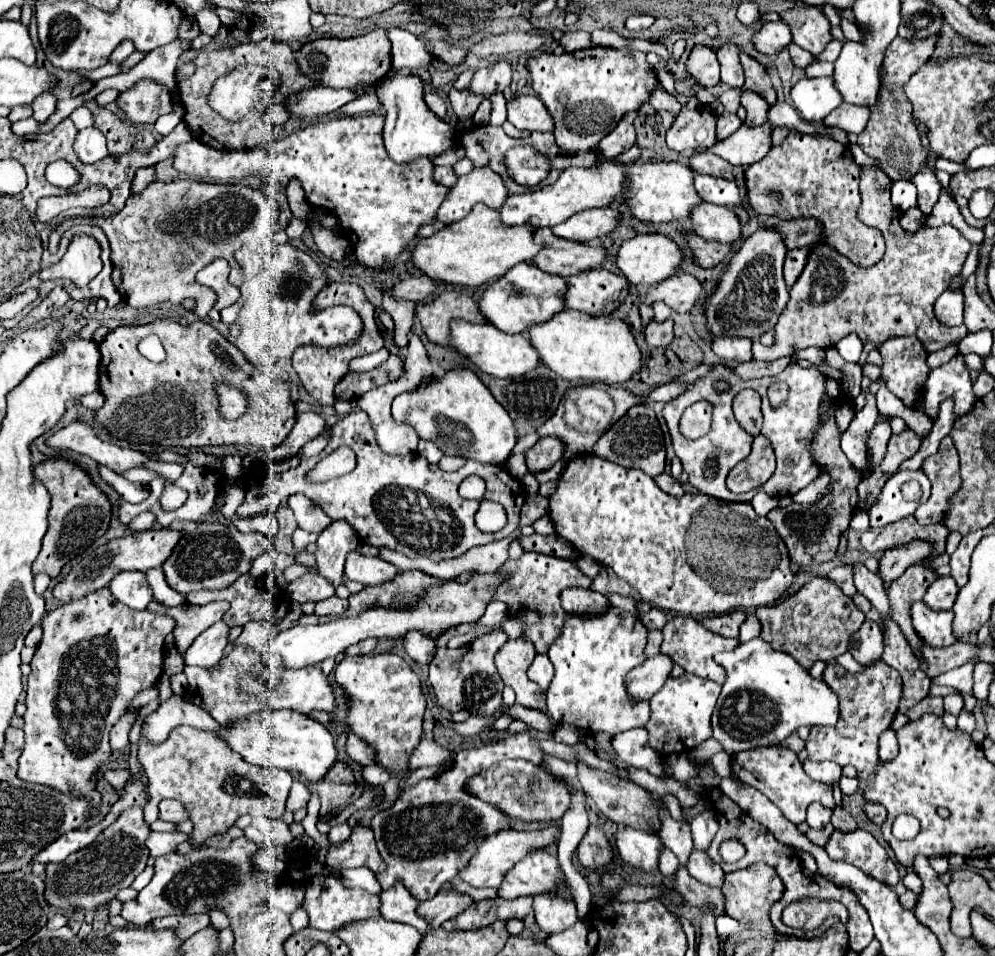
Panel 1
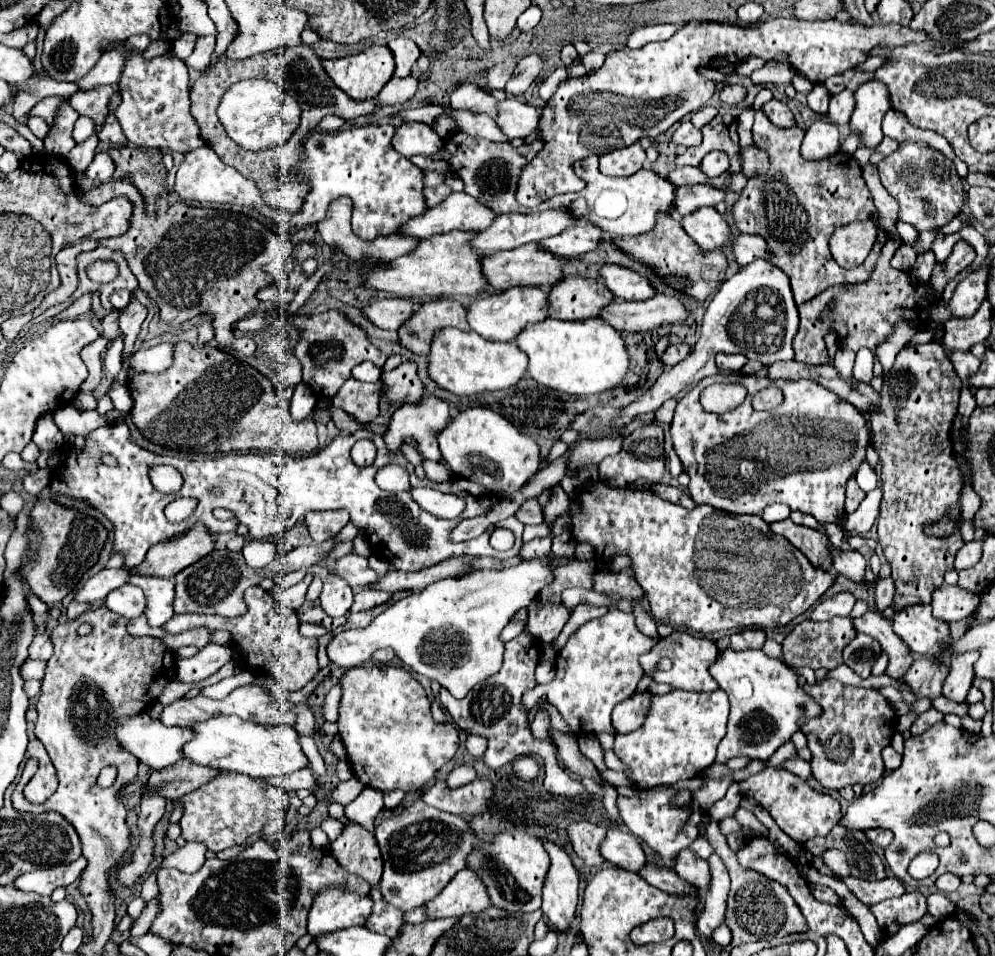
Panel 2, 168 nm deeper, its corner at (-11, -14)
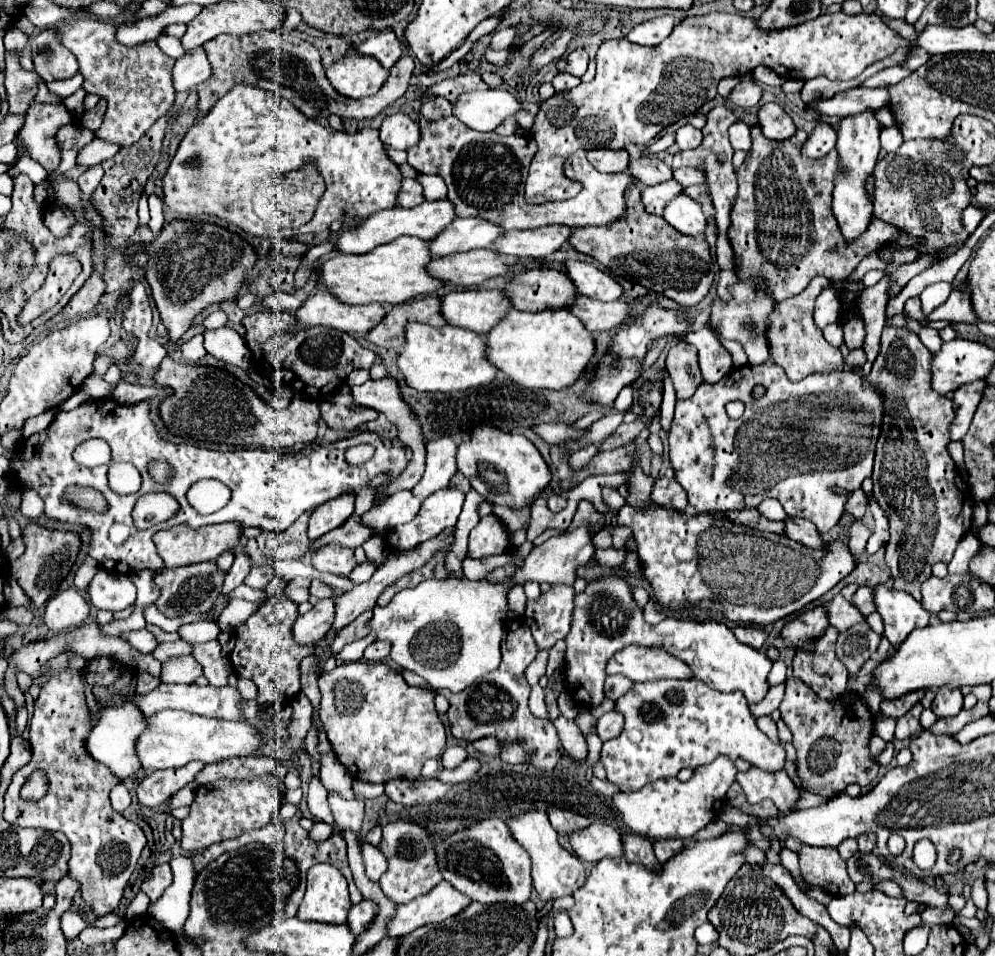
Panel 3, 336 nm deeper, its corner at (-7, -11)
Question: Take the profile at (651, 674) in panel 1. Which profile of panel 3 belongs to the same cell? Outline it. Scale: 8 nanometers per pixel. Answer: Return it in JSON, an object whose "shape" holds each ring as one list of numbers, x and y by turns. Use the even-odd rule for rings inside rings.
{"shape":[[609,711,597,721,597,735,601,741,615,739,621,733,621,729,623,729,623,715,619,715,617,711]]}

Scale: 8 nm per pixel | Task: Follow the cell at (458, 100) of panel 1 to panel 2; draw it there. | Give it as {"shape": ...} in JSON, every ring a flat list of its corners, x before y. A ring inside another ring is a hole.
{"shape":[[471,80,463,82,453,94,451,94,451,106,455,110,471,110,473,114,487,114,493,120,497,118,497,100,493,96,487,96,481,88,477,88]]}

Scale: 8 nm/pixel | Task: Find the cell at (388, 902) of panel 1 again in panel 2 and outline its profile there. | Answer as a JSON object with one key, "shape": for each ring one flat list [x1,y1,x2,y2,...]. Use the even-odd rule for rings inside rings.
{"shape":[[375,902,375,910,371,912,371,918,367,920,367,928,377,934,387,934,391,938,397,938,401,934,401,928,405,926,405,912,397,906,391,906,389,902]]}

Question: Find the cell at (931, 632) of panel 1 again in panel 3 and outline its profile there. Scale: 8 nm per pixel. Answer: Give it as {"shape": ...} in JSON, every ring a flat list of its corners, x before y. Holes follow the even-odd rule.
{"shape":[[875,585,873,603,885,625,885,637,891,645,899,645,917,627,929,625,929,613,905,591]]}

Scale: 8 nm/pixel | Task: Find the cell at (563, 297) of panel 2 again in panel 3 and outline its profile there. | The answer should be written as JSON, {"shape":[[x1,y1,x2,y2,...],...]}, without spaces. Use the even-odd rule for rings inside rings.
{"shape":[[529,269,513,275,503,291,511,307,519,311,565,309,577,295,571,279,555,269]]}

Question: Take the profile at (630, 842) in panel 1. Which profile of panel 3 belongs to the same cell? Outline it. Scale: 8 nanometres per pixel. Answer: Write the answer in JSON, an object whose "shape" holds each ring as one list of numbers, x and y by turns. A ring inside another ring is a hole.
{"shape":[[591,823,585,829,573,831,567,839,573,853,577,853,577,857,583,861,597,863,603,857,623,855,621,833,605,823]]}

